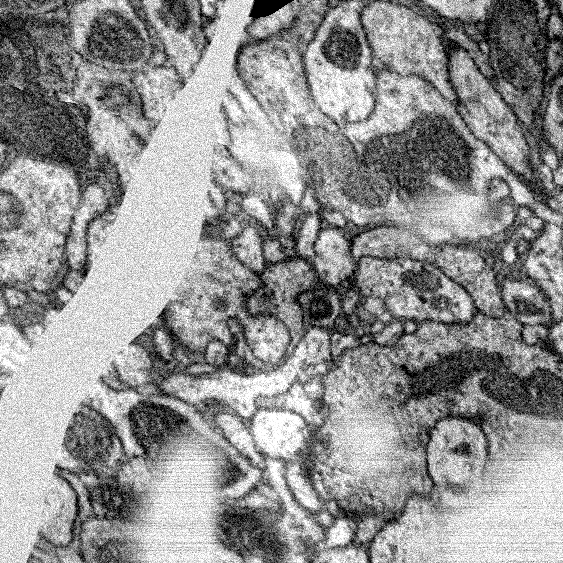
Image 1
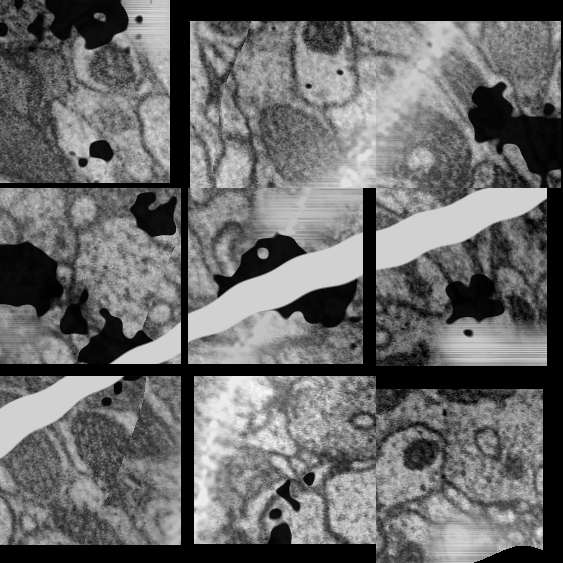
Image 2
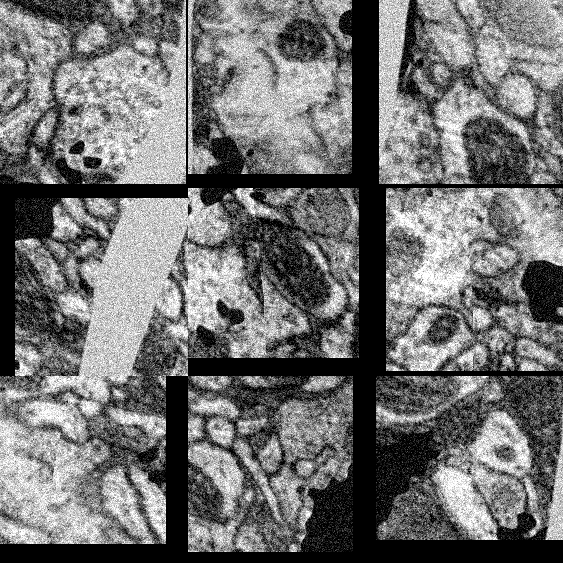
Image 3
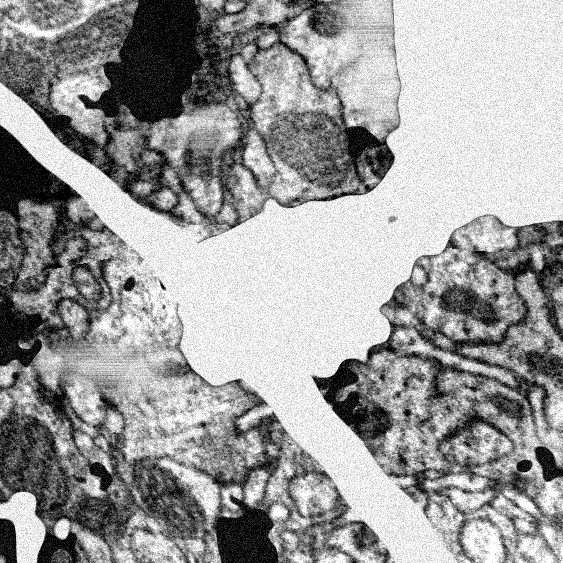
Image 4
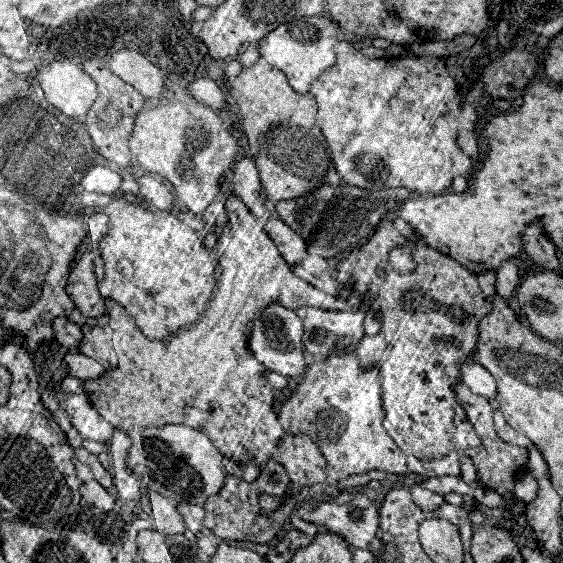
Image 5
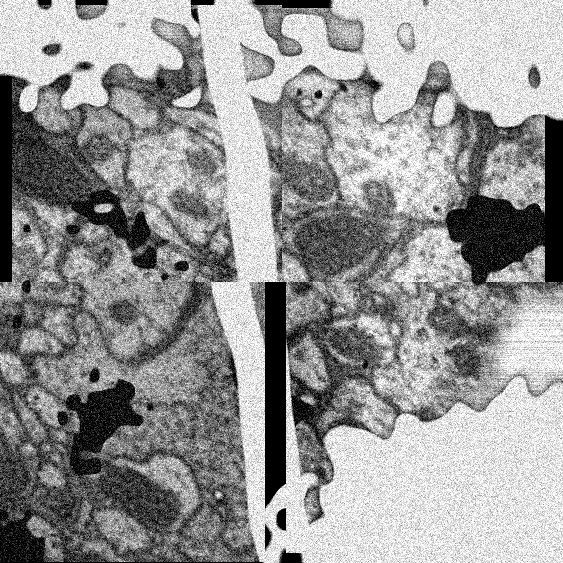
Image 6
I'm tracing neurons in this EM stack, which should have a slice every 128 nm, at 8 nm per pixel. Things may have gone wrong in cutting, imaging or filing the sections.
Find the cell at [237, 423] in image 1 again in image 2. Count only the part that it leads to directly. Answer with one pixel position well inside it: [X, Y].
[239, 424]

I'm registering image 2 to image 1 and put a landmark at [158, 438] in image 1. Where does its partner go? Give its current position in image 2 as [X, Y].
[104, 447]

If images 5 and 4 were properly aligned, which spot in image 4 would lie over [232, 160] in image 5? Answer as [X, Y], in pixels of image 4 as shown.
[247, 159]

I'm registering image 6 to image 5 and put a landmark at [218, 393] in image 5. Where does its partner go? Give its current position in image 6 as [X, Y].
[191, 414]

